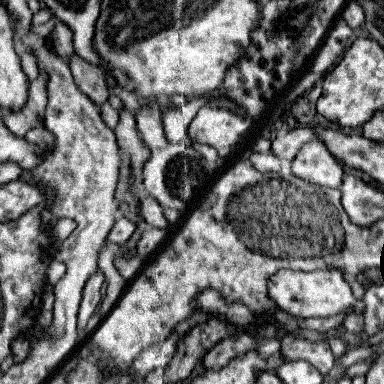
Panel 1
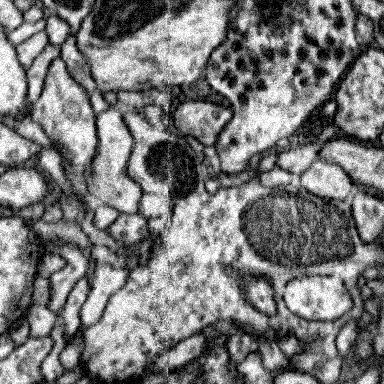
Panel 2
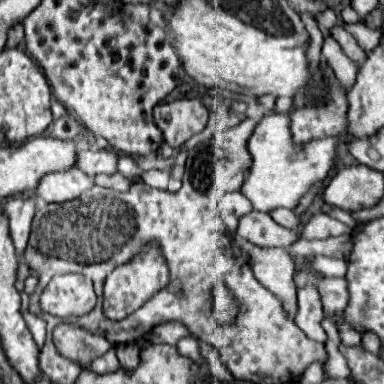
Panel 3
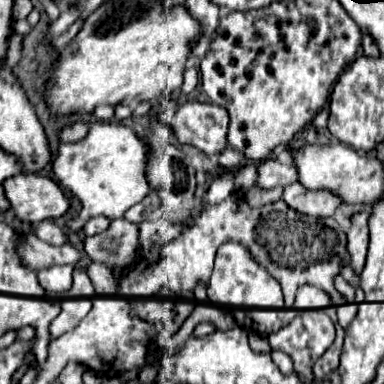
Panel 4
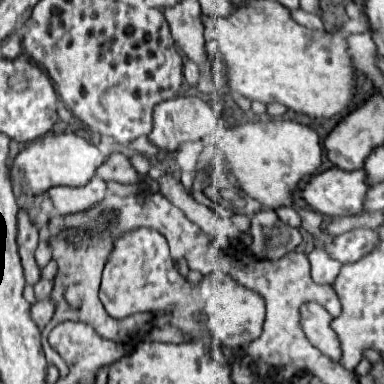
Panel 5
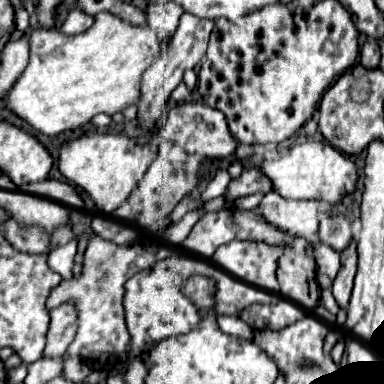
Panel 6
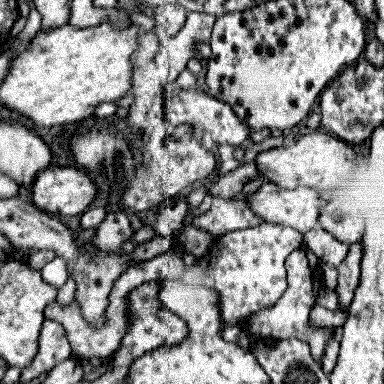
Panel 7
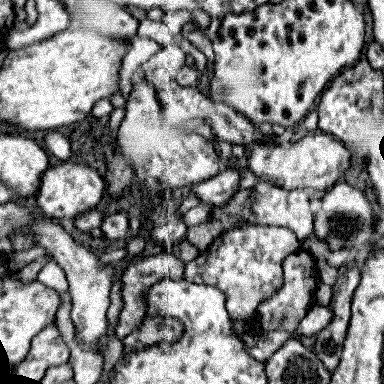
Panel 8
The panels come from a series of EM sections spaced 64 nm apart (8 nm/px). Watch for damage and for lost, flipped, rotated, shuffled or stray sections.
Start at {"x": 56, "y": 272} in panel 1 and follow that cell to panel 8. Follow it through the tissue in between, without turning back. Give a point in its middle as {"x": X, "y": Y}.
{"x": 52, "y": 276}

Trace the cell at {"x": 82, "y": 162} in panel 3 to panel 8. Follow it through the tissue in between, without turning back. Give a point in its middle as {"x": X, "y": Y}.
{"x": 215, "y": 191}

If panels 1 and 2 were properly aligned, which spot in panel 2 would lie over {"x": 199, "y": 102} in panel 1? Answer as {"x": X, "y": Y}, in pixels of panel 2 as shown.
{"x": 185, "y": 91}

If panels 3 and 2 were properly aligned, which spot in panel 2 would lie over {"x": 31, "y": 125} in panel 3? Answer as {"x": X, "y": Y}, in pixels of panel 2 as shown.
{"x": 352, "y": 125}

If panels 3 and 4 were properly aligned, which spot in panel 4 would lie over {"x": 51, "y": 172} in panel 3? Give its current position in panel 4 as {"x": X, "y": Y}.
{"x": 331, "y": 182}

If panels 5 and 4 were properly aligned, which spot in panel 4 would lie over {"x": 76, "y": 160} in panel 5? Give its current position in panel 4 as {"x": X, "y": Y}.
{"x": 306, "y": 169}

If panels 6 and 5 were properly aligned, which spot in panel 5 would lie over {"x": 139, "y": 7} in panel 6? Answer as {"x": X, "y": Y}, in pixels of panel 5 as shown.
{"x": 241, "y": 1}

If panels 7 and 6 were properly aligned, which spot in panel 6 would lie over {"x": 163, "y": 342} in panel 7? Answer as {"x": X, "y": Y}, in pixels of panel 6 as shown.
{"x": 168, "y": 333}

